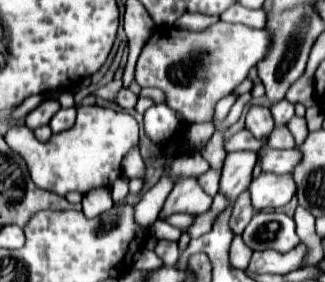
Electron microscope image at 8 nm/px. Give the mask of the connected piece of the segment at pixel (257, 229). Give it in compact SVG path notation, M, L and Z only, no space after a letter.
M256 212L244 228L244 244L252 250L278 250L288 252L300 244L296 224L284 212Z

